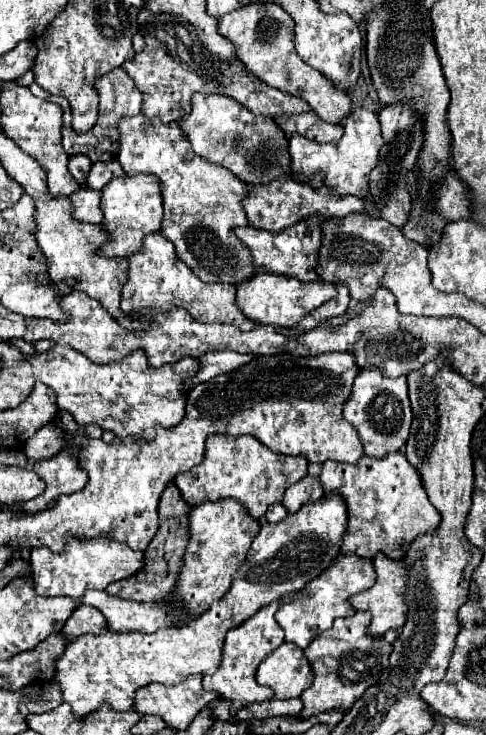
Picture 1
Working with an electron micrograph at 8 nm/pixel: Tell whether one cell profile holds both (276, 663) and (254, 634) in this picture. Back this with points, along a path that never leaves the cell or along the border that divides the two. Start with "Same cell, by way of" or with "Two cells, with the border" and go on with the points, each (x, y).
Two cells, with the border (275, 698), (275, 691), (273, 689), (260, 685), (256, 681), (256, 673), (260, 663), (265, 661), (268, 655), (271, 655), (285, 642)

